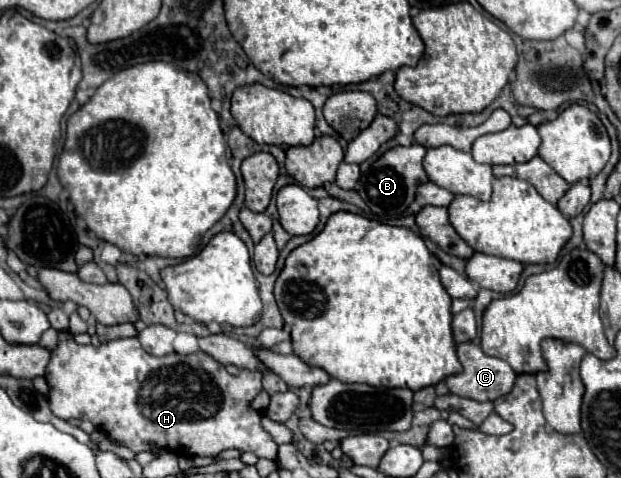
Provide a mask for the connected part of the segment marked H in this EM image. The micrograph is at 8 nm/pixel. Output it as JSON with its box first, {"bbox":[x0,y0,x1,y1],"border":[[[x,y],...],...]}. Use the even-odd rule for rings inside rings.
{"bbox":[45,333,277,459],"border":[[[59,333],[59,345],[55,351],[51,351],[51,361],[47,365],[47,373],[45,373],[45,381],[49,385],[49,405],[51,405],[51,411],[55,417],[59,419],[89,419],[99,431],[103,433],[109,433],[113,439],[117,439],[121,445],[129,447],[131,451],[139,453],[139,451],[149,451],[149,445],[157,445],[161,449],[167,449],[175,455],[187,455],[187,457],[195,457],[195,455],[201,455],[201,457],[215,457],[219,455],[221,451],[225,449],[239,449],[239,451],[253,451],[257,457],[265,457],[265,459],[275,459],[277,455],[277,443],[273,441],[273,437],[263,429],[261,425],[261,413],[255,411],[251,407],[251,401],[257,397],[257,393],[263,389],[261,387],[261,381],[263,381],[263,373],[261,371],[247,371],[247,369],[241,369],[239,375],[229,375],[225,371],[225,367],[221,363],[217,363],[213,357],[209,357],[207,353],[191,353],[191,355],[179,355],[179,353],[171,353],[171,355],[163,355],[163,357],[153,357],[153,355],[147,355],[141,347],[141,343],[137,341],[137,337],[133,339],[115,339],[115,341],[107,341],[107,343],[101,343],[99,347],[93,347],[93,345],[77,345],[71,337],[71,333]]]}

